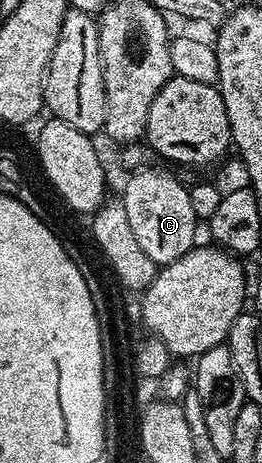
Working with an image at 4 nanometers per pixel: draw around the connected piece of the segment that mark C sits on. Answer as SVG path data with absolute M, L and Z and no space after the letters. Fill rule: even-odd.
M143 166L129 173L120 192L124 202L124 211L128 214L128 226L136 233L136 242L152 262L159 266L176 262L195 247L194 235L198 232L200 221L192 211L192 202L188 199L189 187L181 184L170 172L161 172L158 168Z

